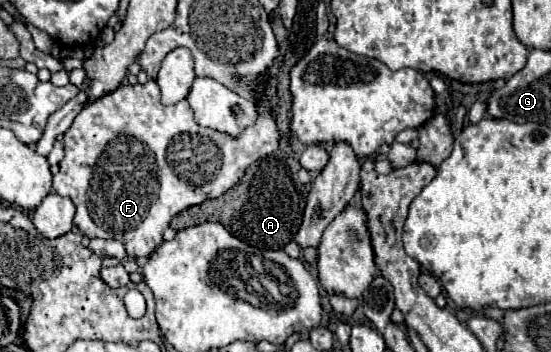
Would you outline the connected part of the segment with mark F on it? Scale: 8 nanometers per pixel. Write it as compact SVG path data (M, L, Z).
M155 80L147 84L121 84L117 90L89 102L71 128L63 134L65 158L59 162L61 170L53 176L53 188L59 196L71 198L77 208L75 226L83 236L119 240L125 244L127 258L137 260L149 256L161 242L169 222L179 212L203 204L205 200L223 196L245 174L245 170L263 156L279 150L281 134L271 116L269 100L257 110L257 122L245 128L237 138L201 128L193 120L193 110L187 100L165 106L159 100L159 86Z

